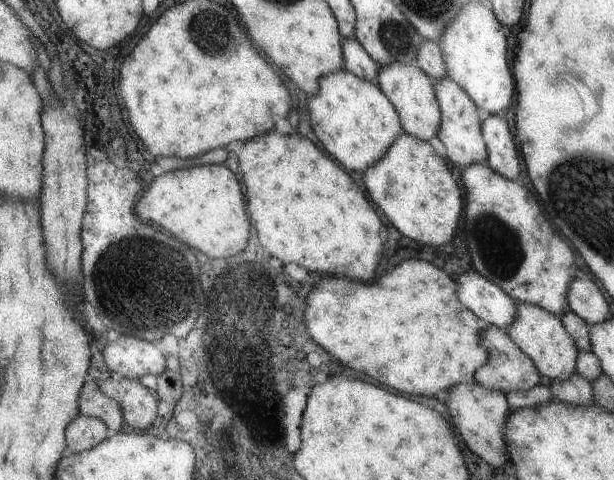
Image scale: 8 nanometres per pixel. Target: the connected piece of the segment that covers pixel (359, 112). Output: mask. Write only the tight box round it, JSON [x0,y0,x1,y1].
[304,68,404,172]

